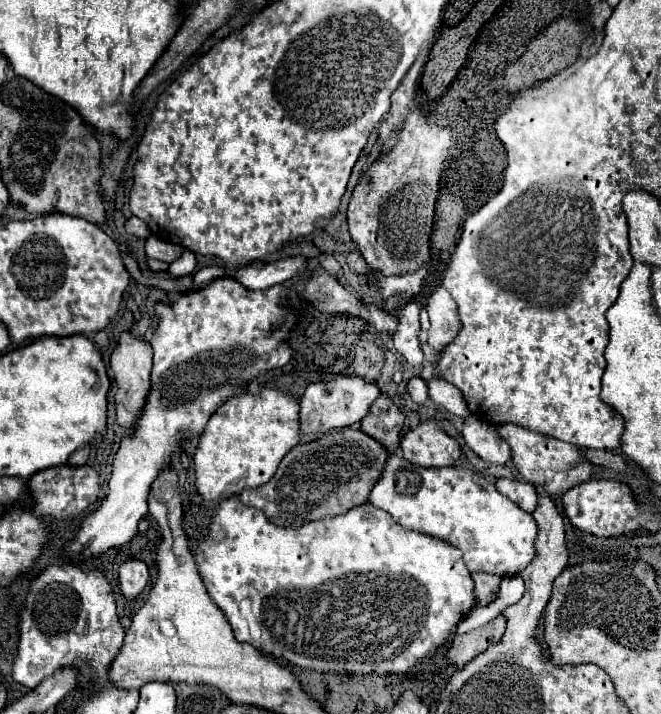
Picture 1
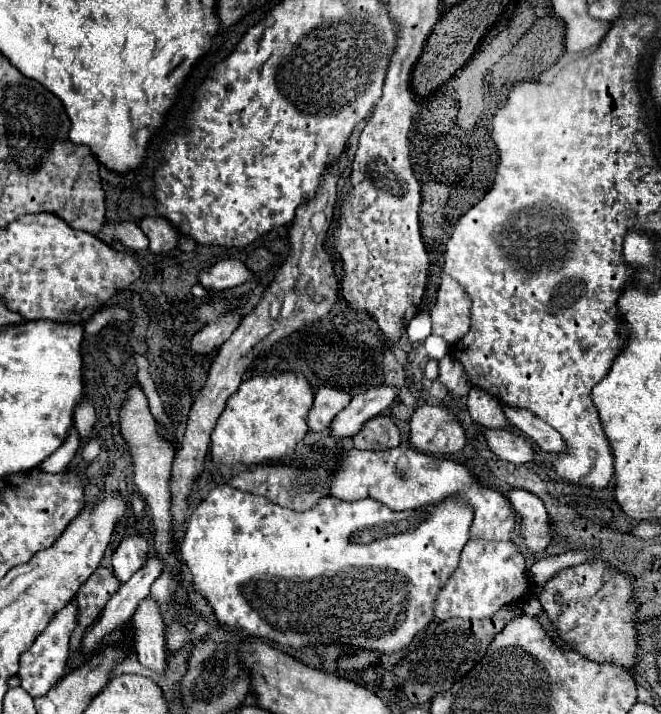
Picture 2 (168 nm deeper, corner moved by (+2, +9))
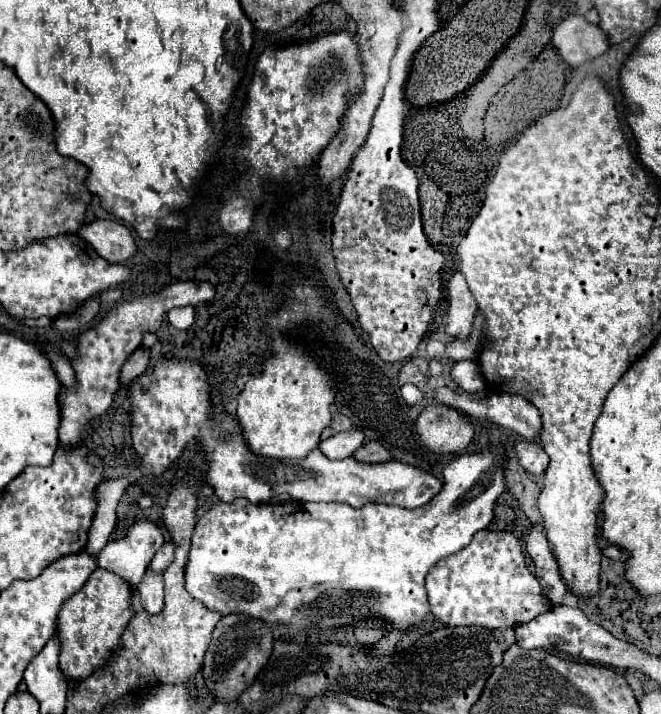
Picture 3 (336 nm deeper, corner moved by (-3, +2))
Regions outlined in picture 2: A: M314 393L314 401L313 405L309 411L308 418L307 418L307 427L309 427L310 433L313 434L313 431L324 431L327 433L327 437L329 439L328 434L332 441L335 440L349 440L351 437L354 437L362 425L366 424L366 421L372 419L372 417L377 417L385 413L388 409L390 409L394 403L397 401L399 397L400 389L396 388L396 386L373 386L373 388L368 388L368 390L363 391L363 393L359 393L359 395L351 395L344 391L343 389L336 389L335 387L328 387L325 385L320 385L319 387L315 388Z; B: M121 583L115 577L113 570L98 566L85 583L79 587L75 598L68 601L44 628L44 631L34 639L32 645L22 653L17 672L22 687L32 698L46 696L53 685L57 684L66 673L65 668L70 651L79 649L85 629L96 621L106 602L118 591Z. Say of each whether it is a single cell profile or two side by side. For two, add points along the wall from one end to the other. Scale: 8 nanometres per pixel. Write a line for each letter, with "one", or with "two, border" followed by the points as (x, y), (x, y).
A: two, border (353, 396), (349, 403), (331, 421), (329, 431)
B: two, border (75, 598), (77, 602), (77, 626), (68, 641), (68, 648), (70, 650)

